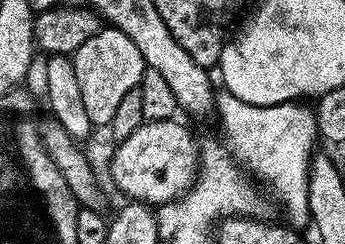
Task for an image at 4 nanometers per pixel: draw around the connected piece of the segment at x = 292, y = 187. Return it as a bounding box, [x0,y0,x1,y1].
[218,93,318,228]

